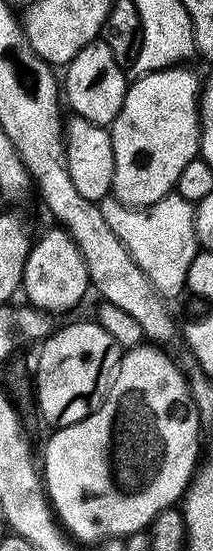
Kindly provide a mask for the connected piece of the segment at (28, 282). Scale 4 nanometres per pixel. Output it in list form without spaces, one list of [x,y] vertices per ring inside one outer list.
[[[55,227],[48,230],[31,246],[28,258],[25,259],[22,274],[22,291],[31,306],[38,310],[57,315],[76,306],[90,289],[90,274],[87,262],[80,253],[79,246],[65,228]]]

